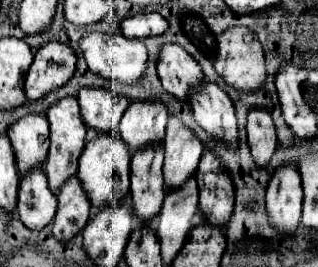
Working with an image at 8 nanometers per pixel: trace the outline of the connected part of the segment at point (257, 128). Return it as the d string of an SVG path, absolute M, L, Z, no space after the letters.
M251 109L247 115L247 143L257 167L265 169L277 149L275 125L269 111Z

